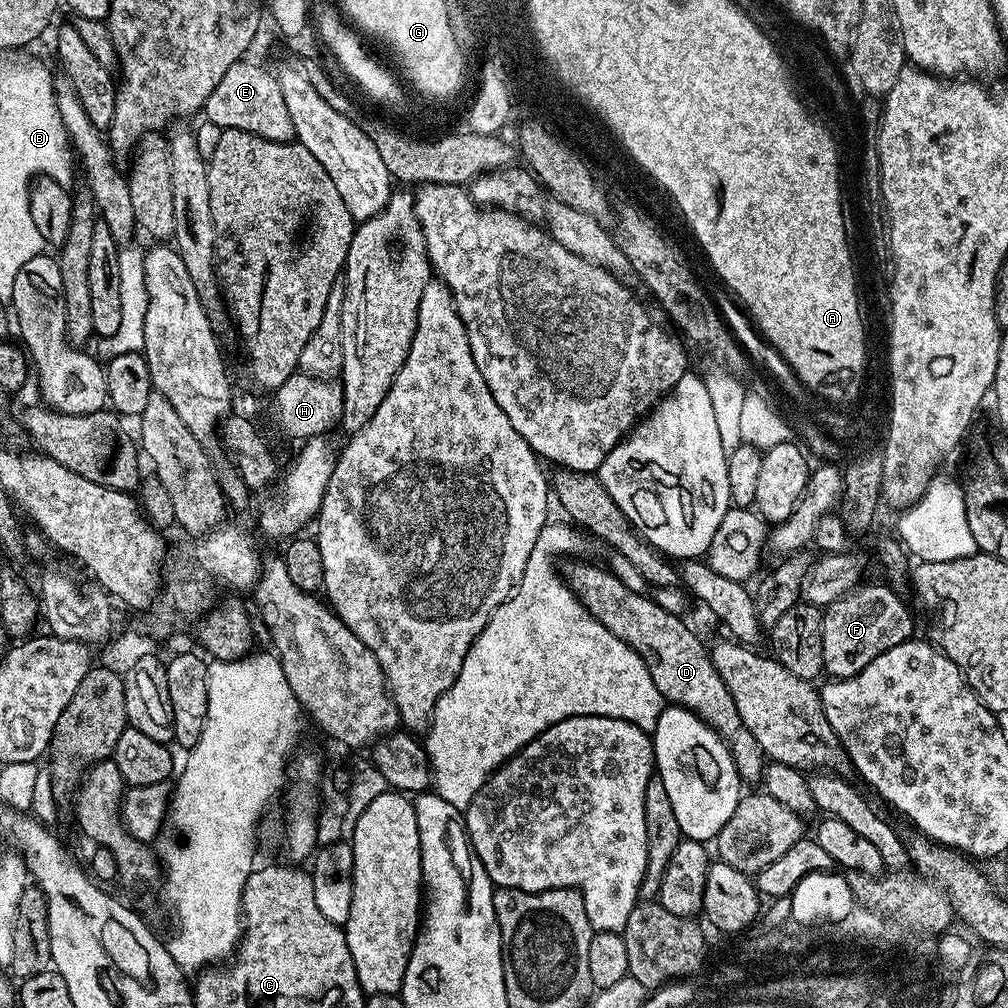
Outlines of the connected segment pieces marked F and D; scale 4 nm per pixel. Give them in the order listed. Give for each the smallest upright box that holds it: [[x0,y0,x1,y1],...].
[[822,583,913,680],[562,564,766,781]]

